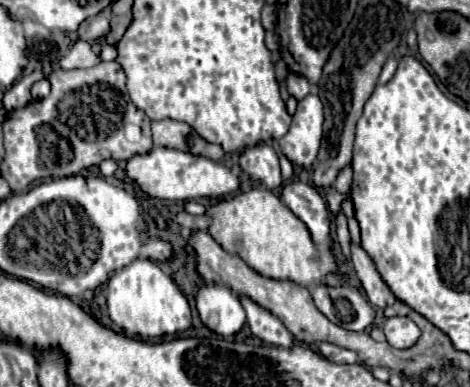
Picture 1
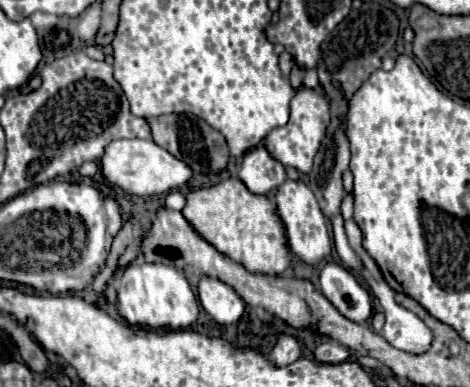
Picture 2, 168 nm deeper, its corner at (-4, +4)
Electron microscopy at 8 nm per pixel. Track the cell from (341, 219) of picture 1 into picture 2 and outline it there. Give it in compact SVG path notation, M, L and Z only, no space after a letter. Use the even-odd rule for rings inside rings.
M368 270L362 272L368 286L380 300L386 324L382 328L382 336L398 350L410 352L410 354L424 354L432 344L432 332L430 328L410 310L398 306L394 302L394 290L384 280L374 280Z

